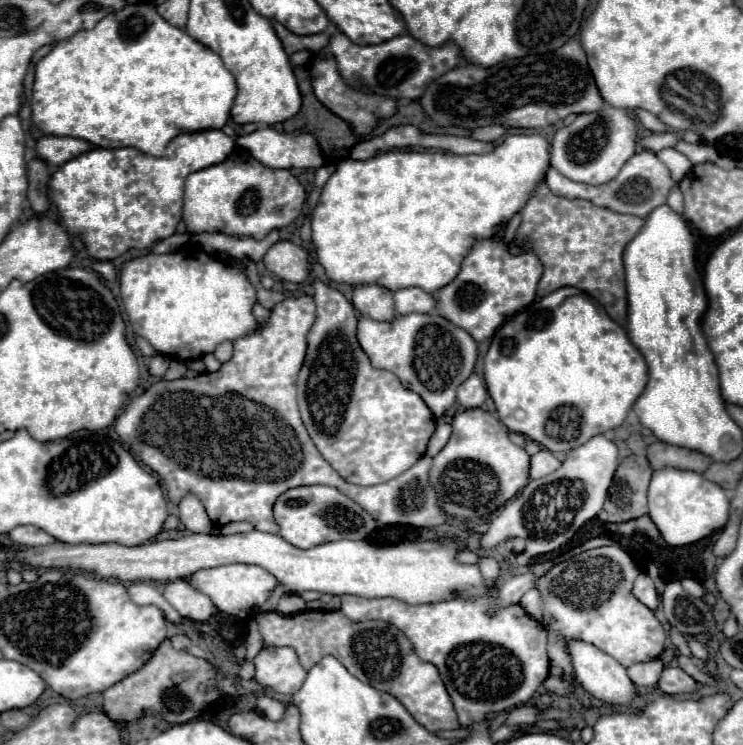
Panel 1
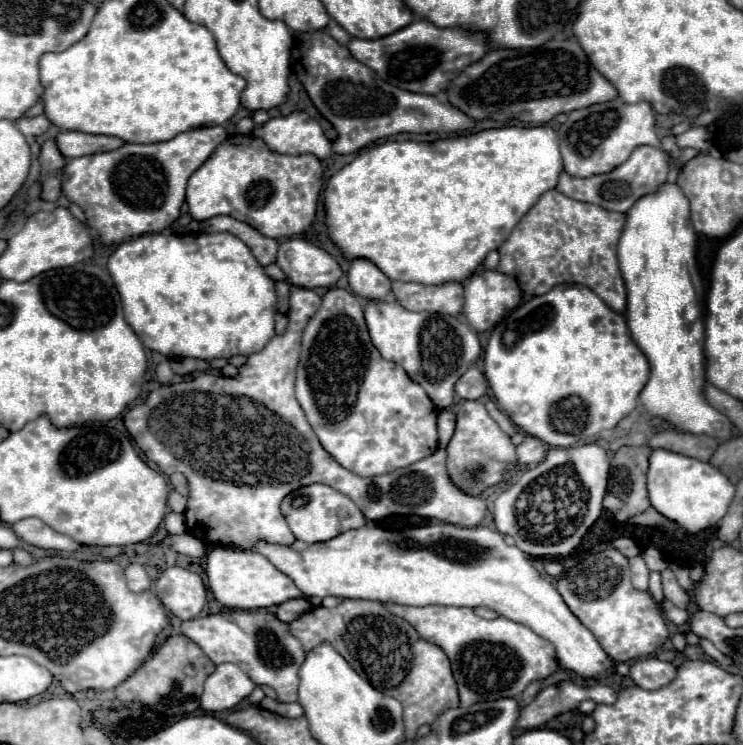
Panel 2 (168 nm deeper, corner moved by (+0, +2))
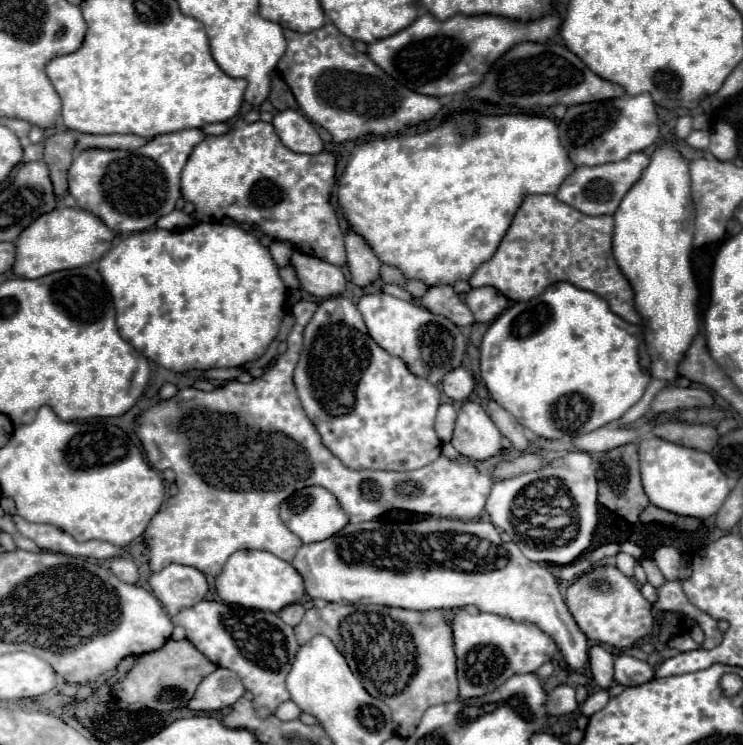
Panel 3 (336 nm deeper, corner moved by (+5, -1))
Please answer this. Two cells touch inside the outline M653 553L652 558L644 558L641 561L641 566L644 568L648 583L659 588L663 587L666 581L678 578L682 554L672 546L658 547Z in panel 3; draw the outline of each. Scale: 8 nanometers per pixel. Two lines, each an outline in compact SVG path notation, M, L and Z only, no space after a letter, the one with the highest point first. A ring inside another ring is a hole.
M661 546L653 553L653 561L660 568L660 572L662 572L662 576L665 577L666 581L676 580L681 566L681 552L672 546Z
M644 558L643 561L641 561L641 566L644 568L648 583L653 585L653 587L663 587L666 579L662 576L662 572L660 572L660 568L657 567L653 558Z

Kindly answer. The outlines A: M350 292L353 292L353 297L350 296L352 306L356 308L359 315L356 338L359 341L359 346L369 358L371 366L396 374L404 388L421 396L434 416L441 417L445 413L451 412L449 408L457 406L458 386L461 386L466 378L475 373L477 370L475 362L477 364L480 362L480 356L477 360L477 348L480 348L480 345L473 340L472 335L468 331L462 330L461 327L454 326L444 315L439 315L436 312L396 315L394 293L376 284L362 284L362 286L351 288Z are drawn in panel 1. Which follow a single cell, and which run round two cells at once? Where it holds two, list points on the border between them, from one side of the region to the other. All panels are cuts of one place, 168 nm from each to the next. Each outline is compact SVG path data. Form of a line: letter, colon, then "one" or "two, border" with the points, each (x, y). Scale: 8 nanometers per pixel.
A: two, border (396, 315), (390, 321), (375, 321), (369, 317), (359, 316)

